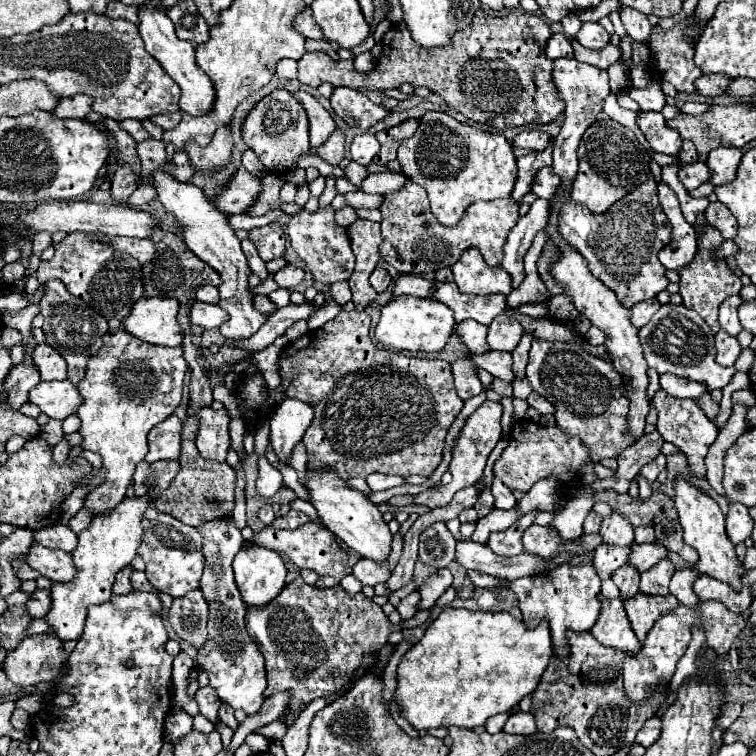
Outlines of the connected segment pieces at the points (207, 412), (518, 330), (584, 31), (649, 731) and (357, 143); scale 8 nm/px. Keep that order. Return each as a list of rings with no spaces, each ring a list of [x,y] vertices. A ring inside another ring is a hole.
[[[198,409],[196,447],[204,459],[222,463],[230,451],[230,415],[226,409]]]
[[[498,315],[490,327],[488,327],[488,345],[490,349],[498,349],[498,351],[514,351],[514,347],[518,345],[520,337],[522,337],[524,329],[522,325],[508,317],[508,315]]]
[[[584,23],[576,35],[578,43],[586,49],[604,49],[610,43],[610,33],[598,23]]]
[[[652,717],[644,723],[644,727],[638,731],[636,735],[636,743],[642,745],[642,747],[650,747],[660,735],[660,719],[658,717]]]
[[[358,135],[358,137],[354,137],[354,141],[350,145],[350,155],[356,163],[368,165],[372,161],[372,157],[378,153],[378,149],[380,149],[380,145],[374,135]]]

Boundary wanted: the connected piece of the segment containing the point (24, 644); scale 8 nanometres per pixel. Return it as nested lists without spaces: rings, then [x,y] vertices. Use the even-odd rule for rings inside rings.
[[[30,635],[6,653],[2,671],[14,685],[28,687],[40,681],[54,681],[66,659],[68,653],[64,653],[58,637]]]

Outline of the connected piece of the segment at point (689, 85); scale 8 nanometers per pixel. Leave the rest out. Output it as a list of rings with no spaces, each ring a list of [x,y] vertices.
[[[682,19],[674,29],[662,31],[660,27],[654,27],[648,47],[656,51],[656,67],[654,71],[670,81],[678,91],[694,91],[694,81],[702,75],[698,73],[698,67],[694,65],[694,45],[690,41],[678,41],[678,33],[682,33],[682,25],[686,19]]]

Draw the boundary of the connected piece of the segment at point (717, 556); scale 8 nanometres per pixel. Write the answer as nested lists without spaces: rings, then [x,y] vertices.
[[[680,473],[674,479],[674,491],[676,491],[674,505],[676,505],[678,517],[680,517],[680,525],[684,529],[684,541],[688,545],[692,545],[700,555],[700,561],[696,563],[696,569],[700,573],[708,573],[716,579],[722,579],[722,581],[730,583],[734,589],[740,589],[740,577],[746,569],[742,569],[742,565],[738,563],[736,553],[734,553],[734,545],[726,537],[724,513],[720,511],[720,505],[710,495],[706,495],[702,489],[698,489],[690,481],[682,479]]]

